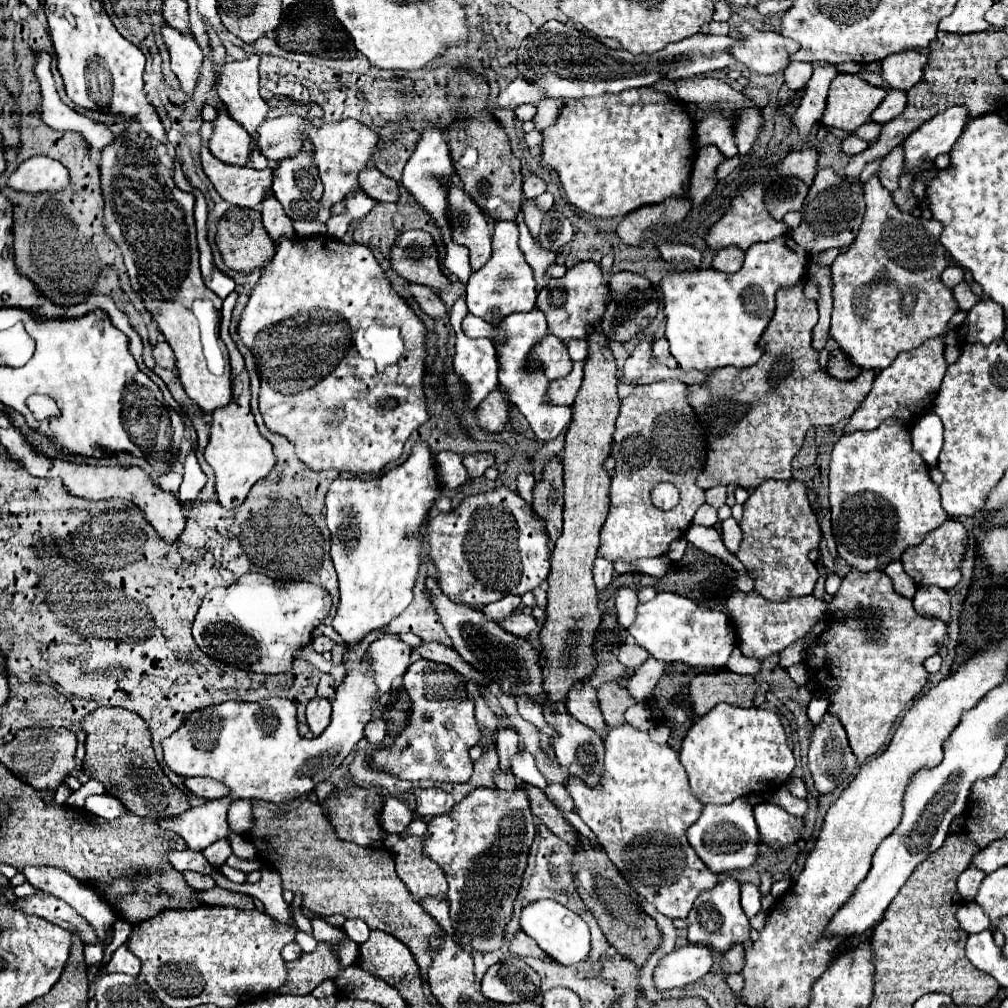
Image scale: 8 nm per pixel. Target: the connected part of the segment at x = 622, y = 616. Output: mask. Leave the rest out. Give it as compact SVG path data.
M619 589L615 597L615 607L619 623L627 629L635 619L637 607L637 591L635 589Z

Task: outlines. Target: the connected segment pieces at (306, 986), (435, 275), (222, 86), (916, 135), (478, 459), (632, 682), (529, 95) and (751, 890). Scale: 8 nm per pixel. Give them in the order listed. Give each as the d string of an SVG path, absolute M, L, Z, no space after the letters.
M317 945L313 953L303 953L297 961L287 963L287 987L279 989L279 993L289 995L307 995L311 993L323 979L335 979L341 965L329 953L327 945Z
M423 229L401 233L391 245L391 267L409 283L431 287L433 291L447 289L449 277L441 271L435 239Z
M251 55L249 59L243 61L227 61L225 65L217 67L217 93L221 97L221 101L227 107L227 113L233 121L237 121L251 137L257 137L257 129L261 127L263 121L267 121L267 113L269 113L269 105L267 101L259 95L259 55Z
M949 107L915 129L905 141L905 173L919 173L927 163L933 163L937 155L949 153L967 123L967 111L963 107Z
M471 453L471 455L463 457L463 465L467 467L469 477L475 479L475 477L483 475L487 467L495 465L495 453Z
M649 657L641 667L637 667L627 681L627 691L631 693L631 697L637 703L643 703L645 699L649 699L653 695L653 689L659 681L659 677L663 675L663 665L661 661Z
M517 77L515 81L511 81L507 85L507 89L503 89L497 97L497 105L499 107L519 107L523 103L539 103L543 93L539 93L539 89L535 89L533 85L527 85L527 81L523 81L521 77Z
M741 885L741 907L747 917L753 917L761 909L761 893L756 885Z

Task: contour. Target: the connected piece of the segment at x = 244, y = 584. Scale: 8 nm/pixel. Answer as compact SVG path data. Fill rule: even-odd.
M247 573L239 581L235 581L229 587L217 587L209 591L195 615L193 621L193 639L197 647L235 669L245 669L251 673L265 673L265 675L277 675L277 673L289 673L293 665L295 651L303 649L313 641L313 629L317 629L323 619L329 615L333 607L331 595L313 583L279 583L263 573Z

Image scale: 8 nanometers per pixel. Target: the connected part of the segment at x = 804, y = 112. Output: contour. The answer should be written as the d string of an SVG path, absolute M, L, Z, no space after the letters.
M815 65L813 75L801 97L801 105L791 115L791 121L793 121L793 125L797 125L803 139L807 139L811 127L815 123L819 123L823 109L825 109L827 91L829 91L829 85L835 79L835 75L837 75L837 69L833 65Z

